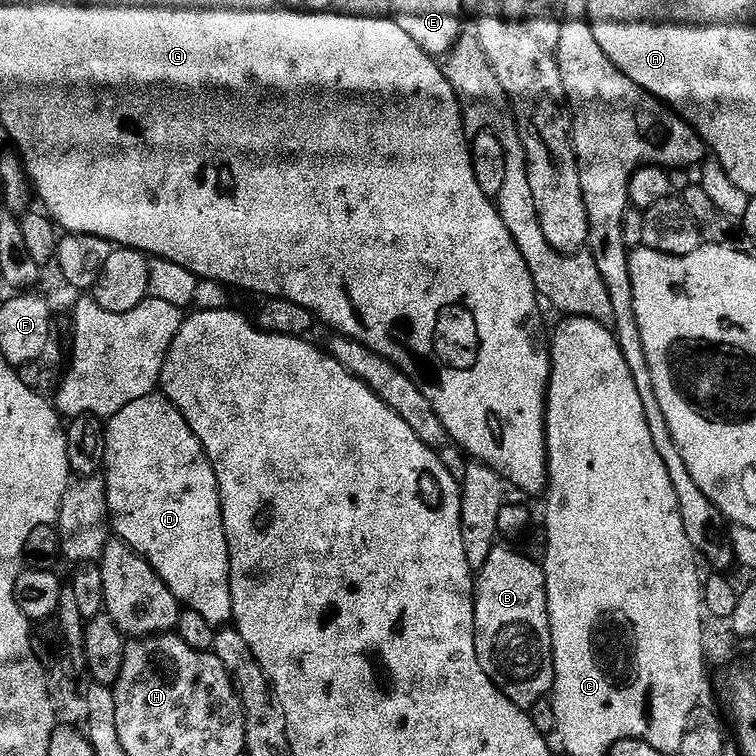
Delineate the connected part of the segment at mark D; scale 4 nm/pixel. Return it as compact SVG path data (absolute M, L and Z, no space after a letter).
M162 394L138 398L138 402L130 402L130 406L118 410L118 414L114 414L107 421L104 441L106 442L106 454L104 455L102 479L108 487L108 515L111 531L122 543L131 546L142 559L147 560L149 566L158 574L158 578L162 578L162 582L166 582L166 586L172 591L174 598L179 600L187 611L196 612L214 626L227 625L232 619L232 591L230 590L230 554L222 518L220 487L218 478L214 474L214 466L210 462L206 450L198 442L194 430L190 430L186 418L182 418L182 414L177 412L175 406Z

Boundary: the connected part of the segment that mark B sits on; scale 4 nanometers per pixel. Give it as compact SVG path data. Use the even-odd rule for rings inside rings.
M497 546L493 548L486 566L478 569L474 580L476 609L474 610L474 638L476 653L482 670L519 708L529 710L540 699L547 697L554 682L554 662L552 661L552 623L548 617L548 591L546 574L539 563L528 556L515 552L515 547Z

